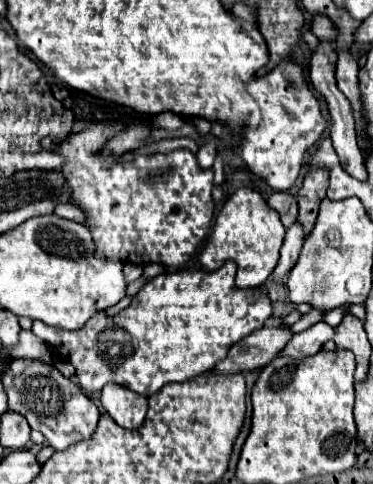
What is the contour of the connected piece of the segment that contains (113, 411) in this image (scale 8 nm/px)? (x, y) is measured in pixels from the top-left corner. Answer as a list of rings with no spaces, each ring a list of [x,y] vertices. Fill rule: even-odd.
[[[107,383],[101,391],[101,403],[105,411],[125,429],[139,429],[147,413],[147,397],[133,393],[117,383]]]

